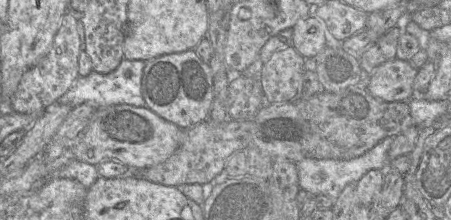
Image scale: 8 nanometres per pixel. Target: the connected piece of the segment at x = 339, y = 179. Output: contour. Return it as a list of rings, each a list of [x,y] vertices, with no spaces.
[[[386,137],[364,154],[351,159],[304,158],[296,163],[300,189],[335,201],[348,184],[356,183],[370,170],[384,171],[388,167],[388,150],[392,141],[393,137]]]

